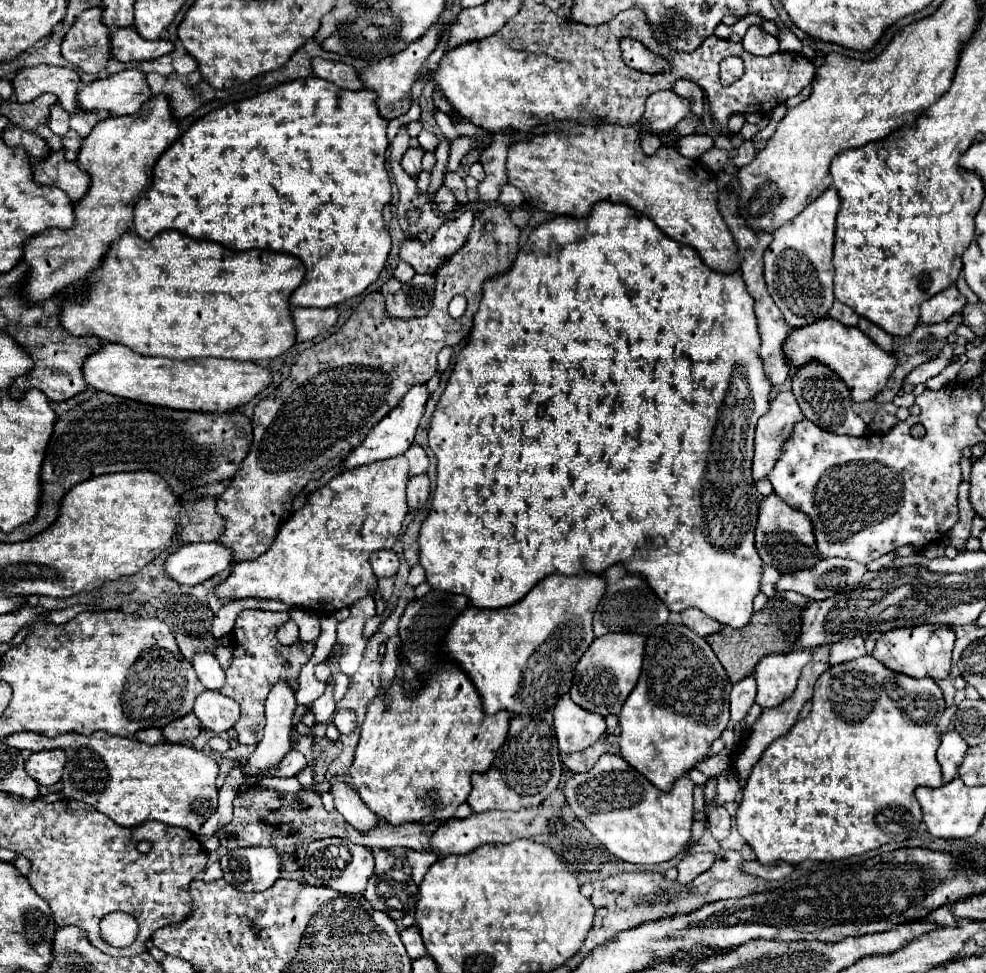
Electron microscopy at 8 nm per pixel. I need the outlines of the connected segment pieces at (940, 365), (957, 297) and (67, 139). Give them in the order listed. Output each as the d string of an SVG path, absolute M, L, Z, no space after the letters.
M946 344L946 346L942 348L942 352L940 352L936 358L928 360L926 364L920 364L920 366L906 378L906 382L910 382L910 384L916 386L916 384L920 384L920 382L926 382L926 380L934 378L936 374L940 374L940 372L952 362L952 358L954 358L952 346Z
M952 284L920 306L922 308L920 310L920 322L922 324L936 324L936 322L948 320L952 314L962 312L964 304L966 304L966 298L958 292L956 284Z
M70 130L70 132L62 138L62 142L64 142L66 158L68 158L68 160L76 160L78 150L80 150L80 146L82 146L82 136L80 136L78 132L72 132L72 130Z

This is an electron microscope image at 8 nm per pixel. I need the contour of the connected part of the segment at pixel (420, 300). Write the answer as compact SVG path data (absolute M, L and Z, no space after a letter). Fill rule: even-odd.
M416 274L410 282L390 278L382 286L388 314L396 318L426 316L434 300L434 288L436 288L434 274Z

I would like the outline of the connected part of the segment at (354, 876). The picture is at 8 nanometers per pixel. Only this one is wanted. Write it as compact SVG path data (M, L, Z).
M324 838L308 846L302 872L304 872L304 880L310 886L326 886L342 894L362 894L366 890L368 878L374 874L374 858L368 848L358 846L350 840Z

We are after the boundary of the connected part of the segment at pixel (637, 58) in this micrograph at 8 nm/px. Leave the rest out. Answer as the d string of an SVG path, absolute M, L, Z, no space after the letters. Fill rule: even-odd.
M622 38L620 47L625 63L634 68L634 70L638 70L638 72L660 74L660 72L668 72L670 70L670 64L668 64L666 58L662 58L658 54L652 54L638 40Z

